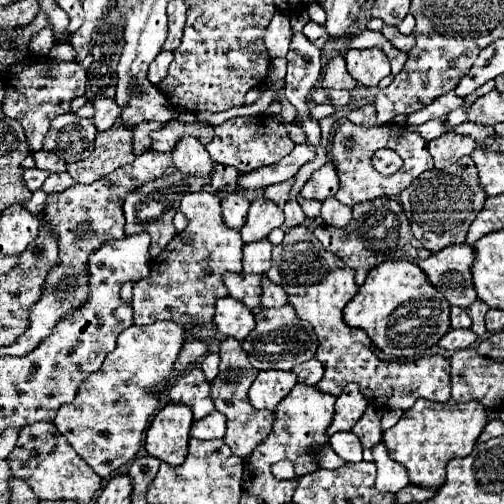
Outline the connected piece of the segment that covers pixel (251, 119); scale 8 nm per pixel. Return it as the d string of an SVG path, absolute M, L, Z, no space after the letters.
M248 116L248 118L230 118L224 124L214 128L214 140L206 146L208 154L216 164L234 166L238 172L252 172L262 166L270 166L294 150L294 142L288 138L284 124L276 122L272 116Z

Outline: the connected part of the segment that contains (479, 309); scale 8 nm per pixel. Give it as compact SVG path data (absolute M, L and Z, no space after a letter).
M476 300L474 304L470 304L466 308L466 314L472 318L472 332L476 332L480 338L486 336L486 326L484 326L484 316L488 312L488 306L480 300Z

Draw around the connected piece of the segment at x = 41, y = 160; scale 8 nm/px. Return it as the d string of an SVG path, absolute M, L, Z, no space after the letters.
M32 152L34 160L36 160L36 168L48 170L48 172L66 172L66 162L62 158L58 158L54 152Z

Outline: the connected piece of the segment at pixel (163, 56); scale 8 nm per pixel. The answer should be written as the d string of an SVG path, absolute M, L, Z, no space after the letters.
M160 52L160 54L154 58L154 62L150 64L150 68L148 68L148 80L150 80L154 86L158 86L158 84L166 78L168 66L170 66L172 58L174 58L172 52Z

